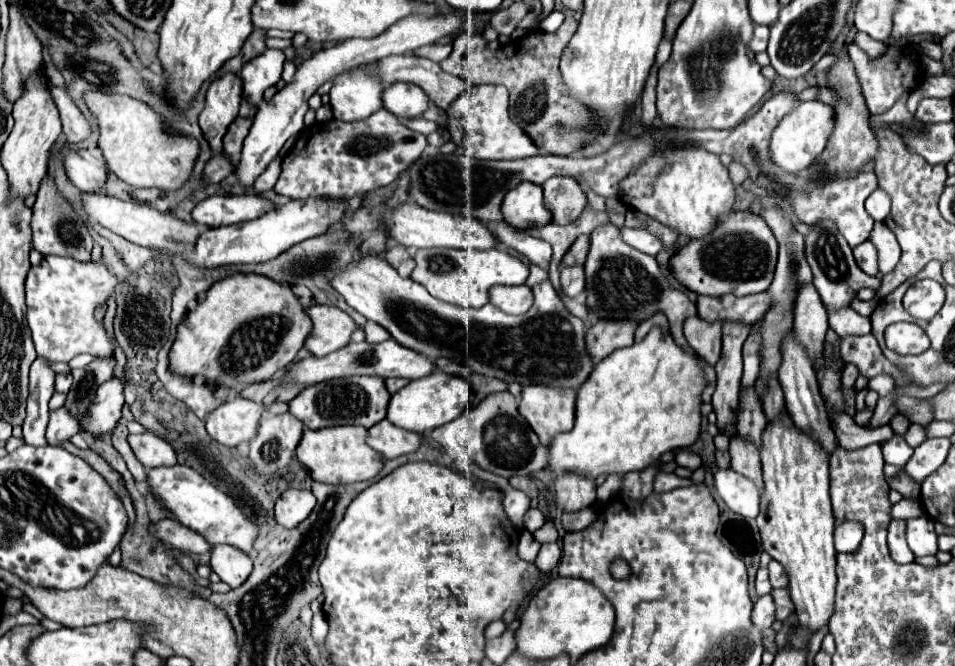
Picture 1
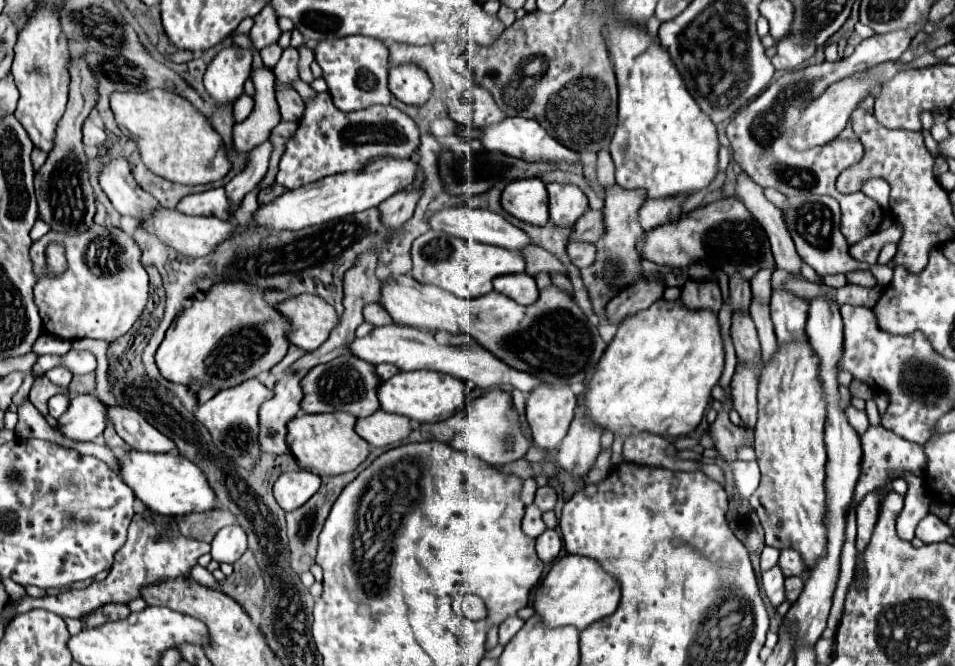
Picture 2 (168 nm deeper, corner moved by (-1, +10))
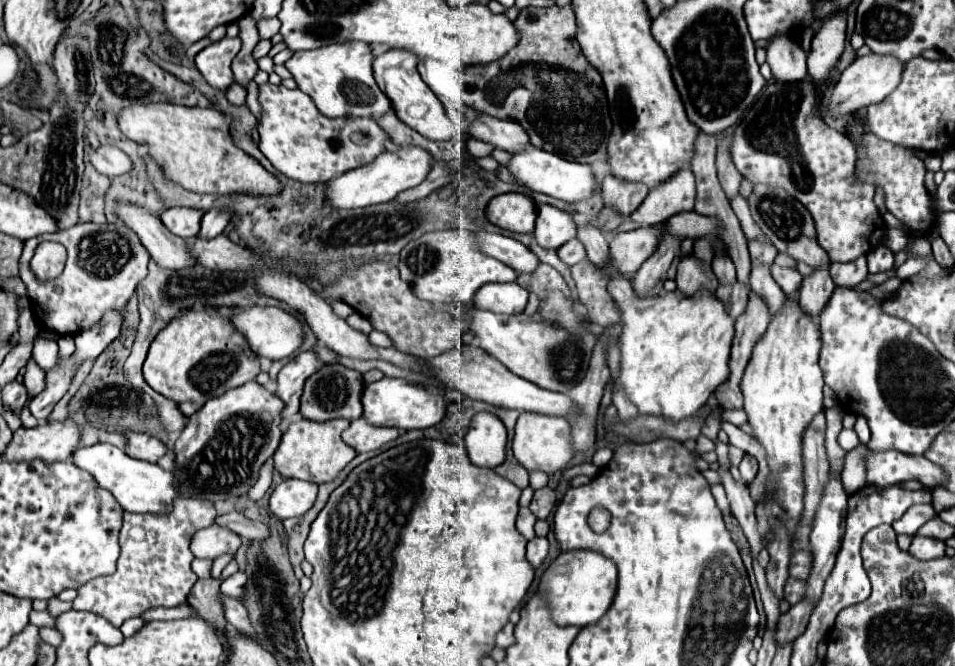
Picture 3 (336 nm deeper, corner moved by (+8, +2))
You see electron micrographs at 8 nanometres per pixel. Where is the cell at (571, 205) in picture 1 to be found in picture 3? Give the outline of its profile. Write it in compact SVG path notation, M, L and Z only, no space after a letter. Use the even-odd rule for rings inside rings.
M549 204L539 206L535 238L543 248L559 248L571 238L577 236L577 224L573 214L567 210L559 210Z

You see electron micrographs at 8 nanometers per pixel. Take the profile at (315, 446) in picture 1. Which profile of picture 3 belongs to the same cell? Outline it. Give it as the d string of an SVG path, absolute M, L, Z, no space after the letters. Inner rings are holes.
M299 420L287 428L281 436L281 444L273 456L275 470L279 470L285 478L309 480L313 484L325 484L337 478L337 474L357 456L351 446L341 440L341 432L349 426L349 420L331 420L331 422L311 422Z

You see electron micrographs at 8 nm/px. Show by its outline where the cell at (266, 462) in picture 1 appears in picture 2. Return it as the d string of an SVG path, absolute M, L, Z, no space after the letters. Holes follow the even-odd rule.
M286 370L274 386L274 398L260 408L260 446L272 454L286 454L286 424L300 412L302 374Z

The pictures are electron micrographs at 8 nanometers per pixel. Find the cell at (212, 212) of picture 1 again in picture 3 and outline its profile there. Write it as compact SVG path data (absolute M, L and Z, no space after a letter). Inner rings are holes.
M169 208L161 214L163 224L181 238L195 238L201 230L203 210L197 208Z

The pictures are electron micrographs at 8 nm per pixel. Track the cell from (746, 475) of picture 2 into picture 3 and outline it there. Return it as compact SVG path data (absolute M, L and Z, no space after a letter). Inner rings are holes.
M745 454L743 460L741 460L741 464L739 464L739 472L741 472L743 482L749 484L755 478L755 474L757 474L757 460L753 456Z

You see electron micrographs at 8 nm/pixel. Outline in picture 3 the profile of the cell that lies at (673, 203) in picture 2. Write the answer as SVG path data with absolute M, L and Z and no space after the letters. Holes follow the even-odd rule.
M689 168L679 170L663 186L653 188L643 204L631 214L631 220L639 226L657 226L669 216L693 210L695 202L695 178Z

